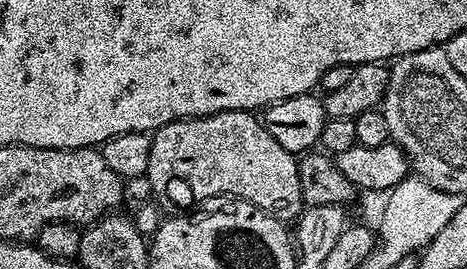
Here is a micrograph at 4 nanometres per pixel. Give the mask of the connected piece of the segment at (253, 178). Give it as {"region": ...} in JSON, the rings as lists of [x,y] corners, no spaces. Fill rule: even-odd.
{"region":[[[221,111],[215,115],[201,115],[198,119],[177,119],[175,123],[164,125],[153,132],[150,140],[146,175],[152,181],[152,189],[158,197],[165,193],[169,183],[179,179],[198,199],[237,197],[283,221],[297,220],[304,211],[295,152],[284,149],[284,145],[280,145],[280,141],[268,133],[261,118],[248,111]]]}

